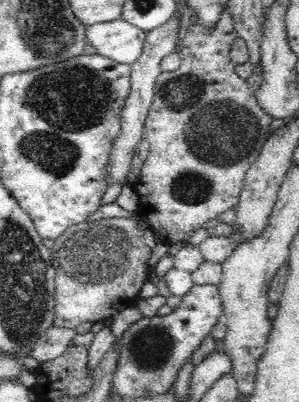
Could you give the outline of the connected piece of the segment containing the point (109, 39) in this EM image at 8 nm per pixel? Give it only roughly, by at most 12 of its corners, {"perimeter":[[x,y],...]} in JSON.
{"perimeter":[[127,20],[87,27],[97,54],[131,65],[146,31]]}

